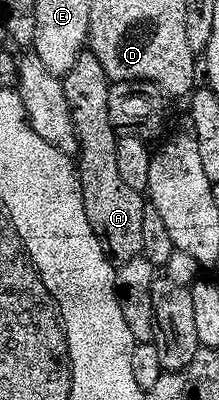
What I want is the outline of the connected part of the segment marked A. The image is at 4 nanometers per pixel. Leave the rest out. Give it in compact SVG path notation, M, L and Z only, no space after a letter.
M90 51L78 55L76 65L63 74L62 80L72 122L76 124L78 172L86 219L102 243L109 261L121 267L142 254L142 215L146 197L141 190L130 187L118 172L118 162L114 159L118 133L108 118L110 82L106 71L102 71L102 63L98 63Z

